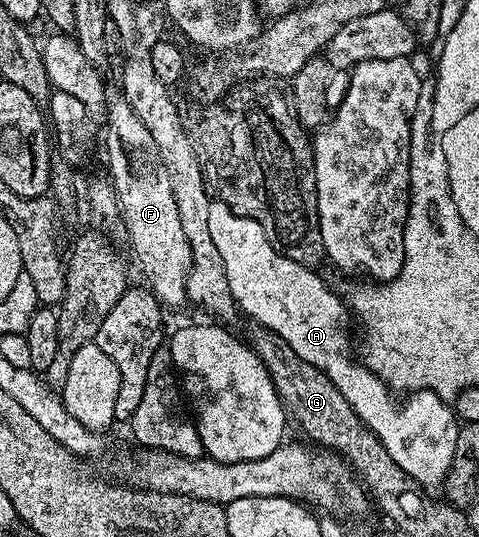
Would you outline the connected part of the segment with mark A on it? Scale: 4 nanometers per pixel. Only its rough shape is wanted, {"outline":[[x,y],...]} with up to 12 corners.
{"outline":[[215,199],[209,235],[236,306],[327,375],[428,491],[460,422],[351,361],[349,310]]}

